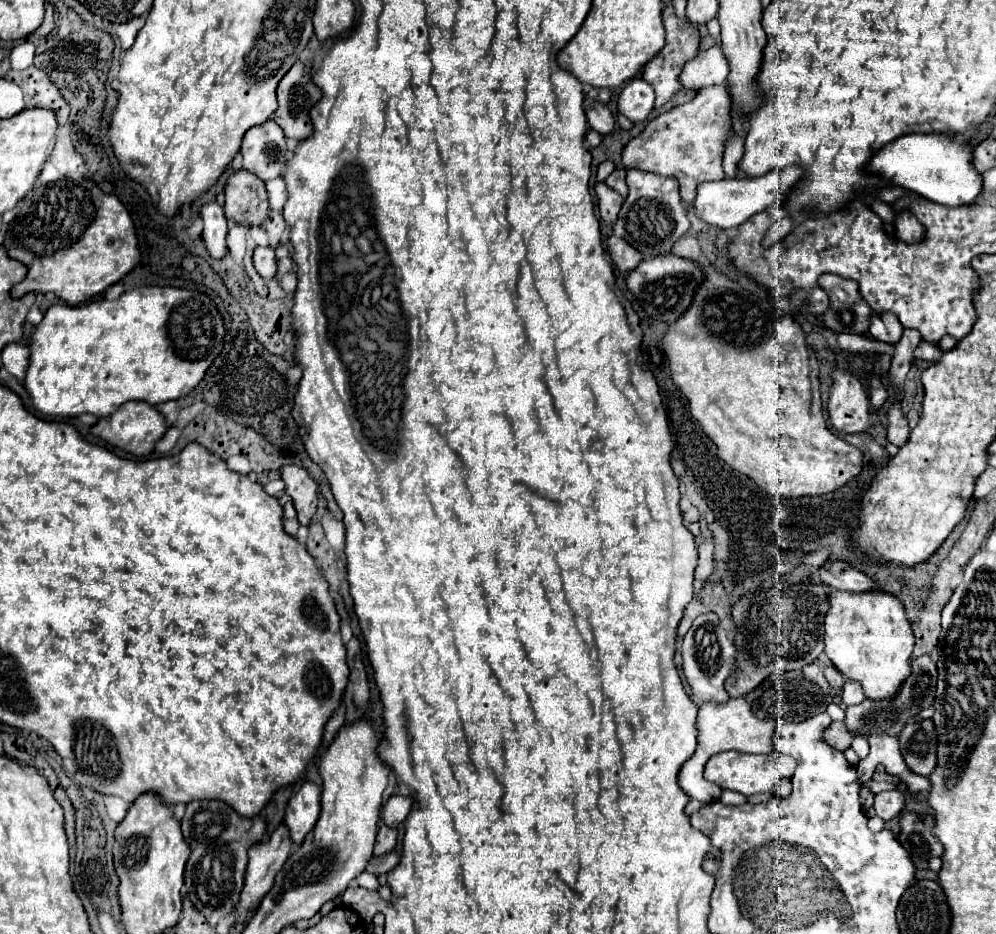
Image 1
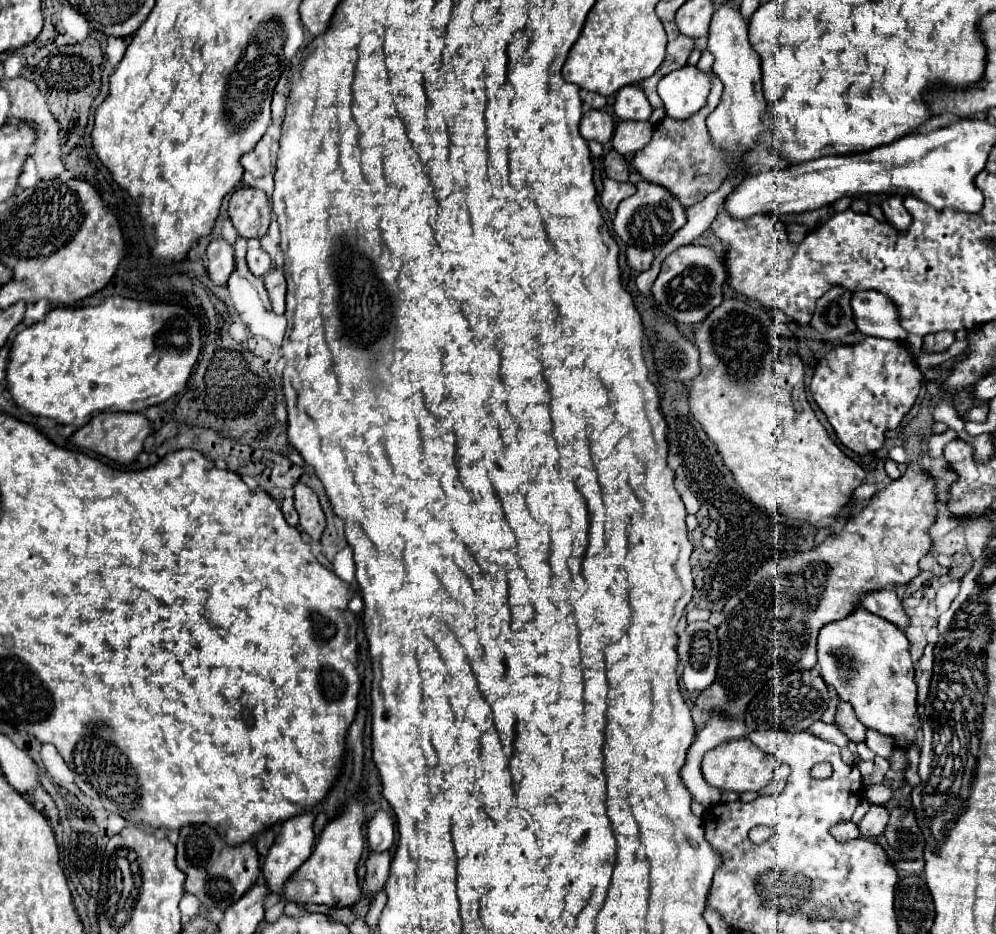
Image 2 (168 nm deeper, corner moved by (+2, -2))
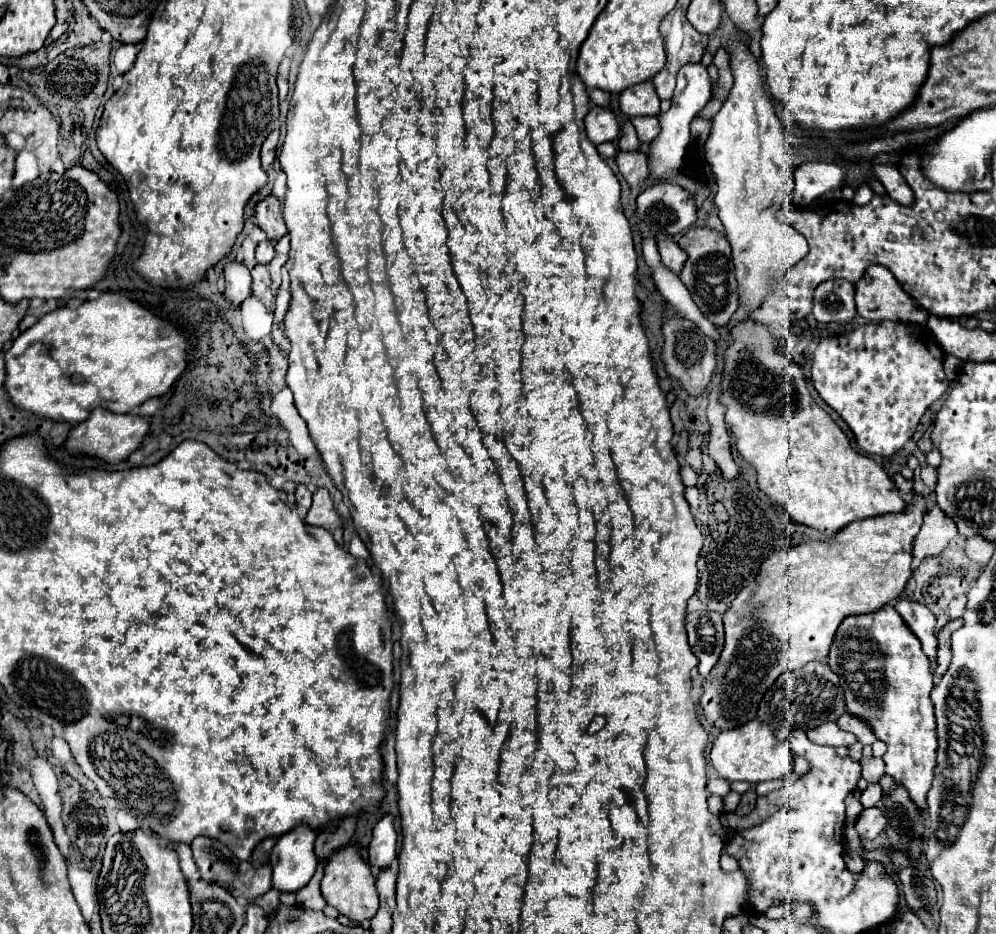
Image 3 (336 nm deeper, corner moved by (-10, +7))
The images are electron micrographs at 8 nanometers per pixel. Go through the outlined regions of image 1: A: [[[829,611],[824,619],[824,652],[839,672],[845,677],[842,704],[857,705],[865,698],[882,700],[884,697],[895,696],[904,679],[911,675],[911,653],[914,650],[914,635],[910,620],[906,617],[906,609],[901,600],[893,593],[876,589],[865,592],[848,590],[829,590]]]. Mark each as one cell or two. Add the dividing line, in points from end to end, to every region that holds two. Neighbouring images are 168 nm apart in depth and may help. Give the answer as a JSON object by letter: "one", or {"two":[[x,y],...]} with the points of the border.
{"A":{"two":[[845,678],[857,680],[862,686],[866,697]]}}

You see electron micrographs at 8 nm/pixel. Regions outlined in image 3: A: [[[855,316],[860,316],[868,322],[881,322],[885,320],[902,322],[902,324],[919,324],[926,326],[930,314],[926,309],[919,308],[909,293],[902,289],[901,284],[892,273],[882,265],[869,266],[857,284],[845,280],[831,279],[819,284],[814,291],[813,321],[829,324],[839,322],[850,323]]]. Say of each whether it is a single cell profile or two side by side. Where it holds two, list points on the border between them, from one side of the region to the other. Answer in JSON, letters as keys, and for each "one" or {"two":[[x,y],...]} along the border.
{"A":{"two":[[855,285],[854,303],[858,315]]}}

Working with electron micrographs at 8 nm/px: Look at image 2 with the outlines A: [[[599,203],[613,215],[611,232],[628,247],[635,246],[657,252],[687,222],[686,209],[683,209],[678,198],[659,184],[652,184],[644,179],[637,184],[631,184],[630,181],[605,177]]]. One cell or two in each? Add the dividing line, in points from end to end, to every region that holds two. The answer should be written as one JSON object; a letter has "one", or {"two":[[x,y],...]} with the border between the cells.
{"A":{"two":[[636,184],[635,190],[618,204],[613,215]]}}

